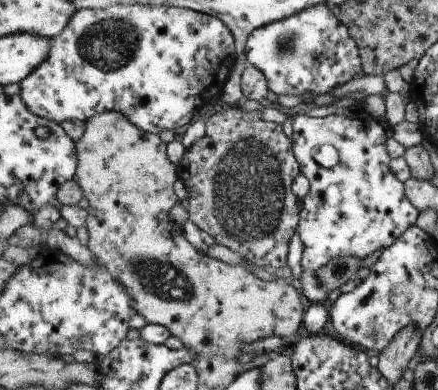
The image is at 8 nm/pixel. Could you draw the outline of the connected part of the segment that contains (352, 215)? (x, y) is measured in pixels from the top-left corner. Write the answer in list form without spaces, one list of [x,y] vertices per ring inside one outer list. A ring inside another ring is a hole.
[[[361,105],[349,116],[330,114],[312,118],[302,111],[296,111],[292,118],[293,149],[298,162],[301,162],[301,172],[310,184],[310,189],[303,198],[302,220],[297,228],[300,240],[304,244],[304,253],[301,261],[302,274],[296,284],[300,292],[313,304],[323,303],[327,298],[327,292],[314,276],[323,264],[334,257],[363,259],[376,250],[381,251],[389,247],[408,227],[414,225],[419,210],[416,210],[403,195],[403,182],[400,182],[389,169],[391,158],[384,146],[389,131],[380,121],[371,118]],[[322,144],[330,144],[338,153],[338,162],[330,168],[322,167],[314,161],[314,152]]]

